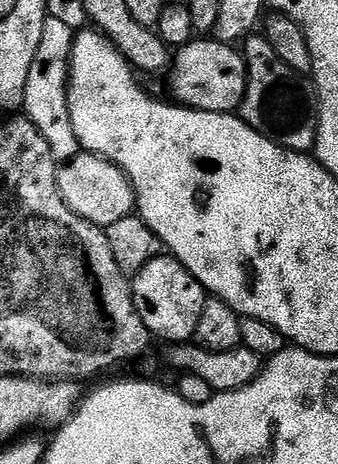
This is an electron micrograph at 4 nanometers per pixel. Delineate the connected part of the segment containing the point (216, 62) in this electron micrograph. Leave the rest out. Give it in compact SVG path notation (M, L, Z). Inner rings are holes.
M193 39L175 50L171 73L172 93L176 96L173 98L187 108L201 109L204 113L235 114L244 101L248 86L244 54L231 44L215 39Z

